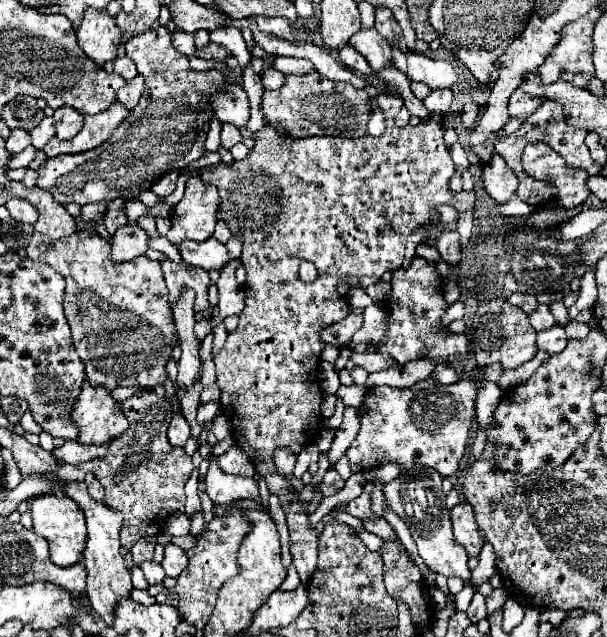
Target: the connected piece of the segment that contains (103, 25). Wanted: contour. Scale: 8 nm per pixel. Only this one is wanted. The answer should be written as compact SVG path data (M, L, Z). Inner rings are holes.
M90 8L84 14L76 36L84 54L98 66L102 66L114 60L114 56L118 54L122 30L116 26L116 20L112 16L102 10Z

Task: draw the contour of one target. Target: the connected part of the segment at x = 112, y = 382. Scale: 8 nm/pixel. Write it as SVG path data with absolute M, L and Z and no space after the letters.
M84 230L60 240L50 240L42 234L34 234L30 244L26 246L26 256L50 264L64 276L64 312L72 330L74 348L86 366L86 378L90 380L90 384L102 384L114 390L132 384L154 388L156 384L164 382L164 366L170 358L172 344L176 342L176 328L172 326L172 310L168 308L168 288L164 274L156 260L138 256L128 262L112 262L108 240Z

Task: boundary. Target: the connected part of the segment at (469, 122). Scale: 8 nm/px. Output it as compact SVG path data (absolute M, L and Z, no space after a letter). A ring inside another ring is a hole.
M469 103L464 106L460 115L461 122L466 128L473 128L478 117L478 106L474 103Z

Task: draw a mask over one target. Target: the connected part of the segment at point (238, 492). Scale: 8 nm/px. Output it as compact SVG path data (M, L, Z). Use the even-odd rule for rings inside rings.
M216 458L210 460L210 468L208 468L208 476L206 476L206 492L216 506L226 506L232 500L242 500L242 498L260 502L258 484L252 478L226 474L216 464Z

